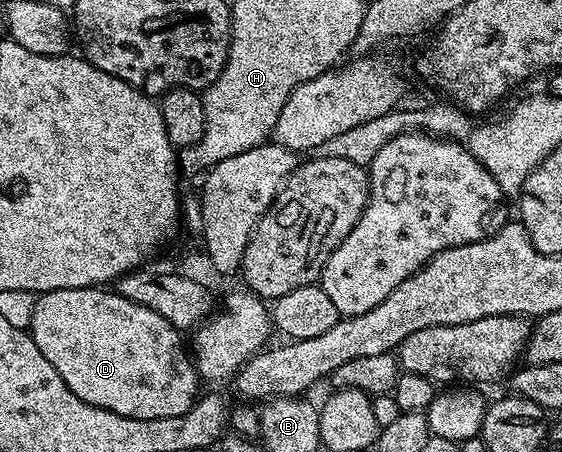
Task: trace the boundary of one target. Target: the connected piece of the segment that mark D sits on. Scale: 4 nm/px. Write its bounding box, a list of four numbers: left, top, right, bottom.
[29,287,201,420]

